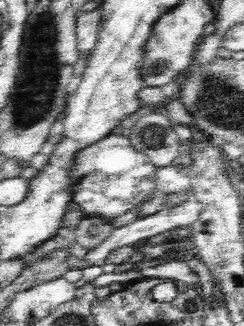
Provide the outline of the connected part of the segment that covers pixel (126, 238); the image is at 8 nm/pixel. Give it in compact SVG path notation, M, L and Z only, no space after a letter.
M192 201L182 202L155 214L141 216L125 226L114 229L112 235L96 251L92 250L86 254L85 261L89 265L103 265L108 254L116 248L145 242L151 236L163 234L176 228L185 228L190 226L194 220L197 220L199 203Z

